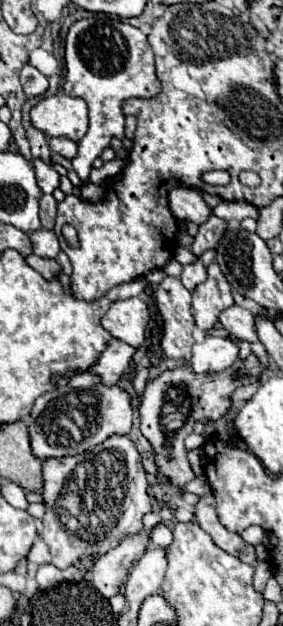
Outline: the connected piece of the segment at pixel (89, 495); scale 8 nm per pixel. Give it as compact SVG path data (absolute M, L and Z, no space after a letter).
M114 434L106 442L94 446L88 452L64 458L48 458L44 462L44 542L50 548L52 564L58 568L68 568L82 556L102 556L110 548L118 546L124 536L136 534L144 528L142 516L152 510L150 484L146 480L146 470L142 464L142 454L128 436Z

